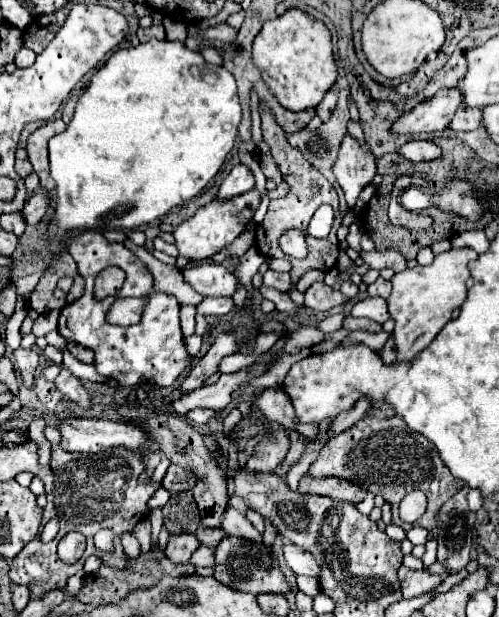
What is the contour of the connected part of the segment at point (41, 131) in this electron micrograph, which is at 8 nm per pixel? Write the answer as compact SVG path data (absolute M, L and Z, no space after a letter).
M56 118L56 120L50 120L46 126L34 130L30 136L28 136L28 144L26 144L26 154L28 154L28 160L32 162L34 166L34 172L38 174L40 178L40 188L44 192L52 192L56 184L52 184L52 178L48 174L48 140L56 134L60 134L62 130L66 128L66 124Z

